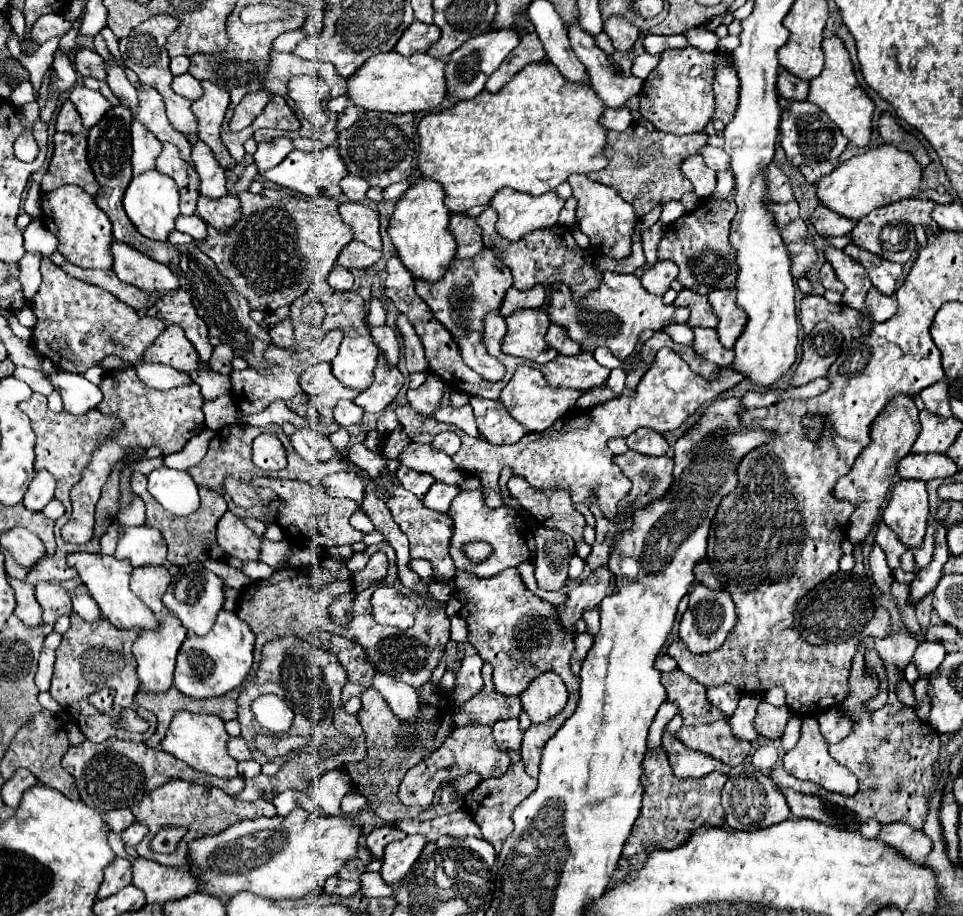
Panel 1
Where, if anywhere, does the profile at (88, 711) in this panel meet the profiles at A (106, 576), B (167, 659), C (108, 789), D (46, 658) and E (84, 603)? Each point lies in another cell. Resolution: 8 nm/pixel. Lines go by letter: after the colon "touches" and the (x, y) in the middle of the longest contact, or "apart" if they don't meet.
A: touches (118, 626)
B: touches (135, 661)
C: touches (116, 737)
D: touches (52, 671)
E: touches (85, 620)

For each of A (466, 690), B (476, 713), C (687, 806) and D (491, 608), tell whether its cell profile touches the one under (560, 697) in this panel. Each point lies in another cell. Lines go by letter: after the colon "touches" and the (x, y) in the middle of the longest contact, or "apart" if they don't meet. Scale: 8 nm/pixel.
A: apart
B: touches (520, 702)
C: apart
D: touches (564, 685)

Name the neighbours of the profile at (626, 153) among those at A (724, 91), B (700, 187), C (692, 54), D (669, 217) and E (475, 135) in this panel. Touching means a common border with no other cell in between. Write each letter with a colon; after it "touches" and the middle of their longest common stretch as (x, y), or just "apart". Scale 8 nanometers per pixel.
A: apart
B: touches (683, 174)
C: touches (687, 133)
D: touches (671, 200)
E: touches (604, 155)

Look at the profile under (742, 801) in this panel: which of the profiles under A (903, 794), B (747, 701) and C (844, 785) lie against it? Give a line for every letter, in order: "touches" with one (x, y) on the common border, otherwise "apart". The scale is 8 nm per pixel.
A: touches (772, 780)
B: apart
C: apart

